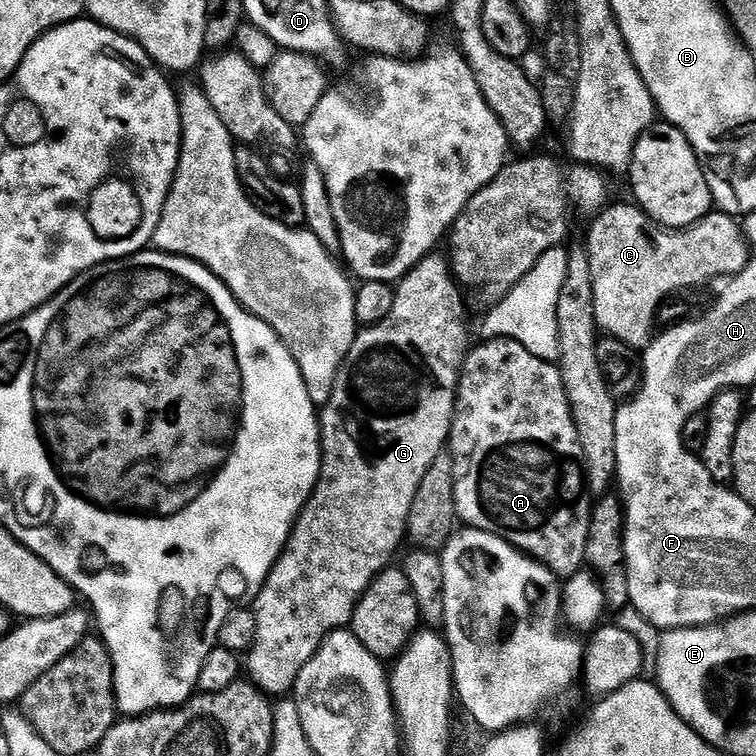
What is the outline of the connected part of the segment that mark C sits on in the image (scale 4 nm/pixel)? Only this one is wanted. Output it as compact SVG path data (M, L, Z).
M635 203L616 204L604 208L591 222L592 230L586 234L586 243L593 272L594 314L599 331L605 337L620 340L633 350L639 350L653 343L652 327L656 324L656 315L660 312L664 300L675 292L684 292L687 288L696 288L715 276L732 278L743 271L750 263L750 245L744 239L741 221L726 212L713 210L691 228L673 230L663 228L651 220Z

